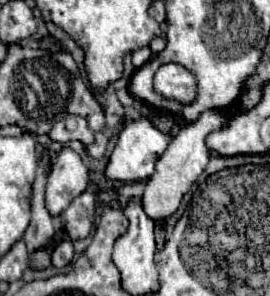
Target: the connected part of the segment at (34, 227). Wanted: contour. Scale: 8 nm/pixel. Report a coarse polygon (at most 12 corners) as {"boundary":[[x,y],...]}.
{"boundary":[[44,144],[32,184],[32,220],[28,252],[48,248],[56,224],[46,208],[50,146]]}

